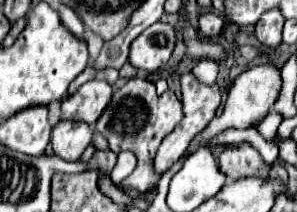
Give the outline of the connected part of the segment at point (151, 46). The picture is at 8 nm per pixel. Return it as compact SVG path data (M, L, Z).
M154 23L130 47L130 65L154 73L162 69L176 47L176 31L170 23Z

